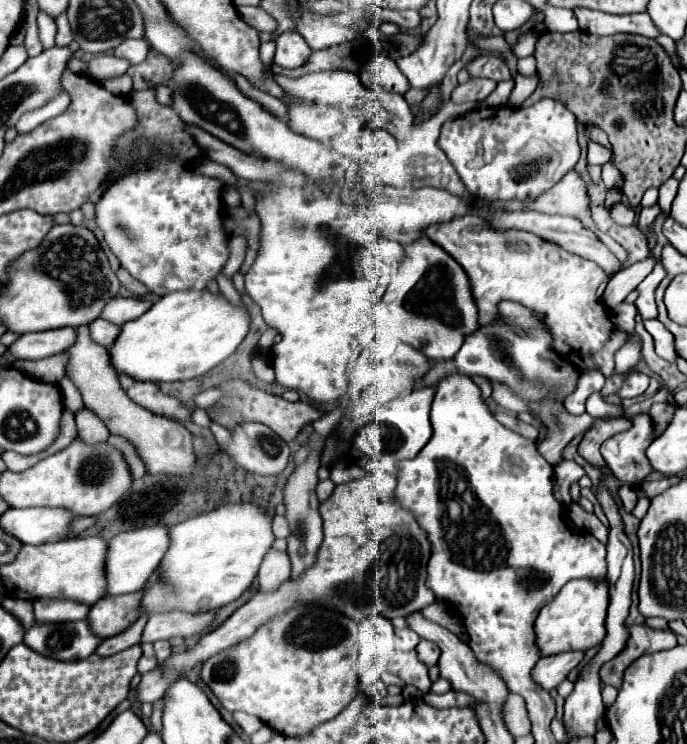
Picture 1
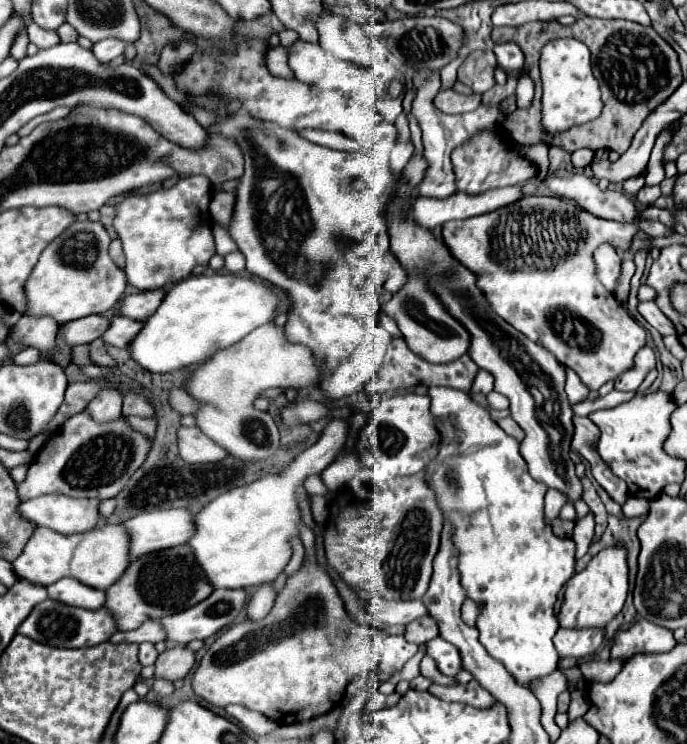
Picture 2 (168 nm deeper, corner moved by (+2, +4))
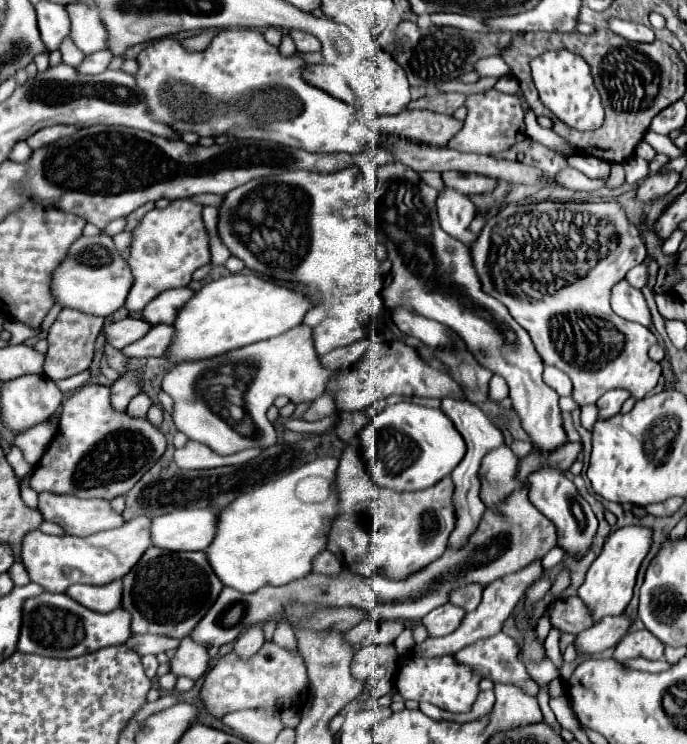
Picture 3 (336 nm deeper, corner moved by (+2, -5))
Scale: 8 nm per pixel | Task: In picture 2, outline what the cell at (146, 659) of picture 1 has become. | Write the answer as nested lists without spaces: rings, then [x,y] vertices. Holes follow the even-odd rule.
[[[142,643],[142,645],[140,645],[138,659],[140,659],[142,665],[152,665],[152,663],[156,661],[156,657],[158,657],[158,653],[156,653],[156,649],[154,649],[152,643]]]

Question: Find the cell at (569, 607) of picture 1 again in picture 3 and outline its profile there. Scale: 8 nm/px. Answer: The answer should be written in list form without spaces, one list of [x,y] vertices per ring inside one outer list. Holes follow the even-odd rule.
[[[624,526],[618,530],[612,530],[610,536],[604,542],[602,554],[594,560],[590,566],[584,584],[578,590],[578,596],[584,600],[584,604],[592,610],[594,620],[598,622],[602,616],[608,614],[622,614],[632,600],[632,590],[636,584],[636,576],[640,570],[640,564],[648,556],[652,546],[652,528],[646,526]]]

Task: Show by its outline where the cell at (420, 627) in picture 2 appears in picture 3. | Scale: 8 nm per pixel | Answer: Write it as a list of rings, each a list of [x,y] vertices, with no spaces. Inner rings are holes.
[[[444,604],[432,610],[428,618],[422,618],[422,624],[428,628],[430,636],[446,636],[446,634],[452,634],[462,624],[464,616],[466,616],[464,608],[456,604]]]

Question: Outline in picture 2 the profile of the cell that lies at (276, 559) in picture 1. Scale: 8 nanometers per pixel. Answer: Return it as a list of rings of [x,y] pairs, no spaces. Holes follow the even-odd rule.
[[[268,581],[264,585],[258,585],[256,593],[252,595],[252,599],[248,603],[248,617],[250,619],[266,617],[268,611],[272,609],[272,605],[274,605],[274,599],[276,599],[276,591],[274,591],[272,581]]]

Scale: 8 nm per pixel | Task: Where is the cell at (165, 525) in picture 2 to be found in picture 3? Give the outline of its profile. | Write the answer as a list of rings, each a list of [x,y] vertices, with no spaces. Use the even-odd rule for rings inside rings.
[[[174,510],[152,520],[152,542],[170,550],[206,550],[216,536],[218,512],[214,510]]]

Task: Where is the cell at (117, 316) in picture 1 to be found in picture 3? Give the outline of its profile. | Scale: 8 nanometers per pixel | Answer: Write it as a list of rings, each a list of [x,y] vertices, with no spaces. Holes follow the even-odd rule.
[[[172,288],[164,294],[156,296],[144,310],[142,318],[148,318],[152,324],[172,324],[180,312],[180,308],[194,296],[194,292],[186,288]]]

